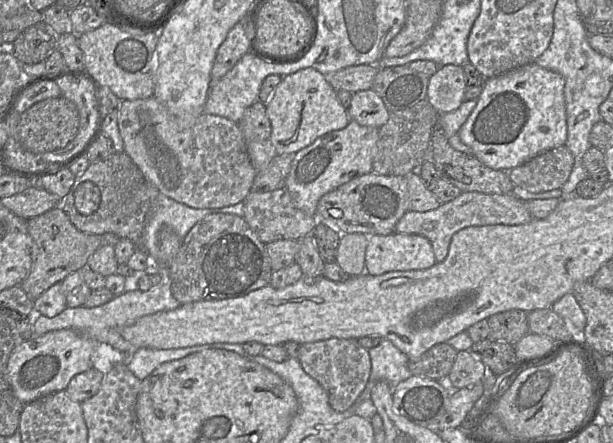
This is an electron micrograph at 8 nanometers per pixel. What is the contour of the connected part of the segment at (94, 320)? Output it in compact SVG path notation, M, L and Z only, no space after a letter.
M169 270L159 271L159 273L162 275L162 281L148 291L141 291L139 289L129 290L114 297L111 301L94 308L83 306L67 307L54 317L35 316L32 325L33 337L41 336L49 331L73 329L93 341L108 343L117 350L127 353L127 356L132 355L138 348L122 336L122 330L142 316L173 310L181 305L173 296Z

